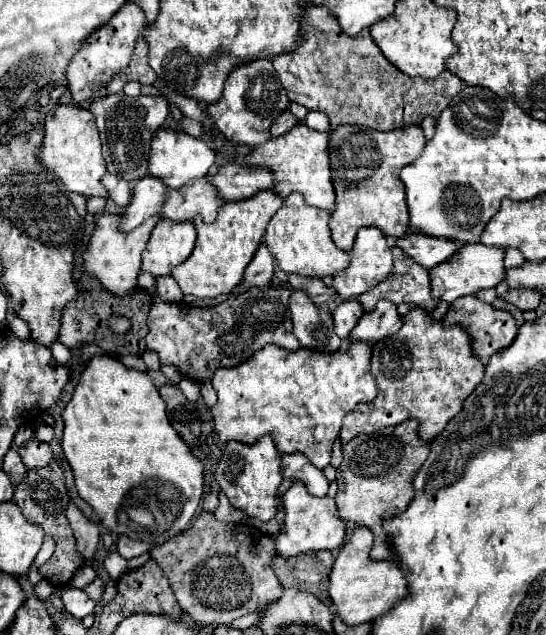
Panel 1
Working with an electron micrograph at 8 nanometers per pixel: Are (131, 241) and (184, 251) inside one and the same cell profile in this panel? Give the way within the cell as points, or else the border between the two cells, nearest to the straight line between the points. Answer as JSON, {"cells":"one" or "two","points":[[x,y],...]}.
{"cells":"two","points":[[142,271],[142,253],[145,251],[151,232],[153,231],[153,228],[157,225],[157,222],[159,222],[160,218]]}

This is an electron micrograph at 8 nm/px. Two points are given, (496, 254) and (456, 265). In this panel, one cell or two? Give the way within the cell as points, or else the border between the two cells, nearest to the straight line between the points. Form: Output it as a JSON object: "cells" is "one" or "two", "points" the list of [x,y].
{"cells":"one","points":[[474,265]]}

